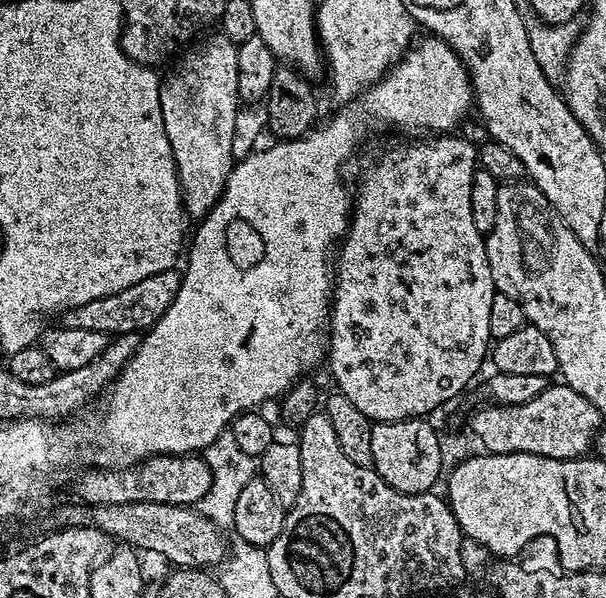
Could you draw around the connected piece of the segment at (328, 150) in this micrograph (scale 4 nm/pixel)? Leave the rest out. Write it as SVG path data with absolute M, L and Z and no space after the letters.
M437 38L419 39L407 51L406 55L390 67L382 79L378 80L371 88L367 88L357 100L339 107L338 113L321 126L315 126L305 136L295 140L278 140L271 148L259 147L235 163L230 171L228 182L224 186L222 196L212 206L212 210L201 220L197 221L194 232L194 241L189 241L188 251L184 256L186 268L181 269L182 281L176 293L175 301L162 317L141 337L134 357L122 368L122 372L108 389L110 401L102 412L102 425L95 430L94 436L98 444L110 452L114 452L117 461L137 462L148 456L185 456L198 454L207 448L209 444L223 435L229 429L230 423L242 412L261 409L265 400L277 401L293 384L298 383L318 363L325 361L328 356L327 328L330 323L330 310L332 307L332 249L336 242L341 241L346 235L346 229L350 226L350 214L352 211L352 192L346 189L342 181L342 167L346 159L354 152L354 147L366 136L366 124L374 128L403 128L406 132L422 132L418 134L450 134L454 128L469 112L475 103L474 87L470 84L470 73L466 71L462 60L443 40Z

